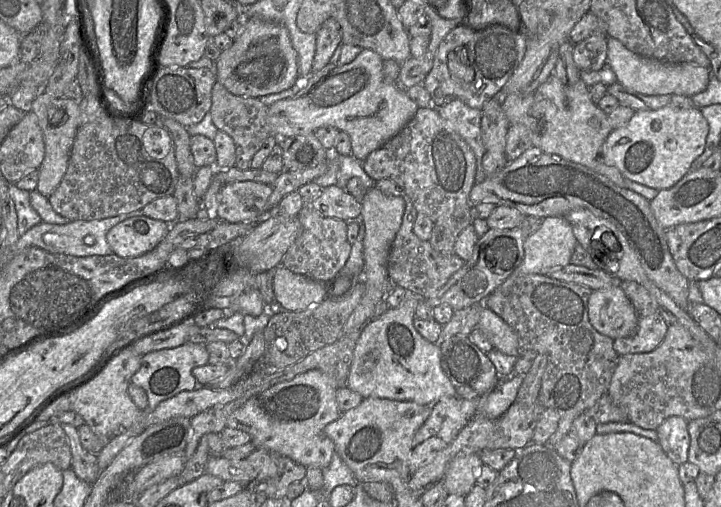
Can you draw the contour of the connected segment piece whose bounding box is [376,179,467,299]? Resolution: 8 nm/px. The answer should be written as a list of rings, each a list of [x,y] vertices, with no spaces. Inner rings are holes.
[[[391,179],[376,181],[376,187],[386,195],[399,196],[405,201],[402,224],[391,246],[388,258],[389,279],[398,287],[416,294],[422,299],[441,296],[449,287],[460,280],[467,272],[467,264],[456,254],[442,255],[435,251],[429,241],[419,239],[414,233],[418,211],[405,190]]]

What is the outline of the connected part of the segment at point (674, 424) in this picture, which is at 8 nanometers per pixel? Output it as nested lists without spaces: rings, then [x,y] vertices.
[[[671,416],[658,426],[656,432],[658,443],[675,464],[688,462],[690,436],[686,419]]]

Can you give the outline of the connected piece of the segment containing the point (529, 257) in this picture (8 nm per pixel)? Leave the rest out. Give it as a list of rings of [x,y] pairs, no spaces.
[[[565,217],[542,219],[539,228],[524,242],[524,257],[516,268],[519,275],[546,275],[555,267],[570,264],[578,245],[571,224]]]

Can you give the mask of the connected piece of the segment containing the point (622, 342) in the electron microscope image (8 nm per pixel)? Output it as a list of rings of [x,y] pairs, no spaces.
[[[659,313],[640,316],[635,333],[614,339],[614,349],[619,355],[651,352],[663,342],[668,326]]]

